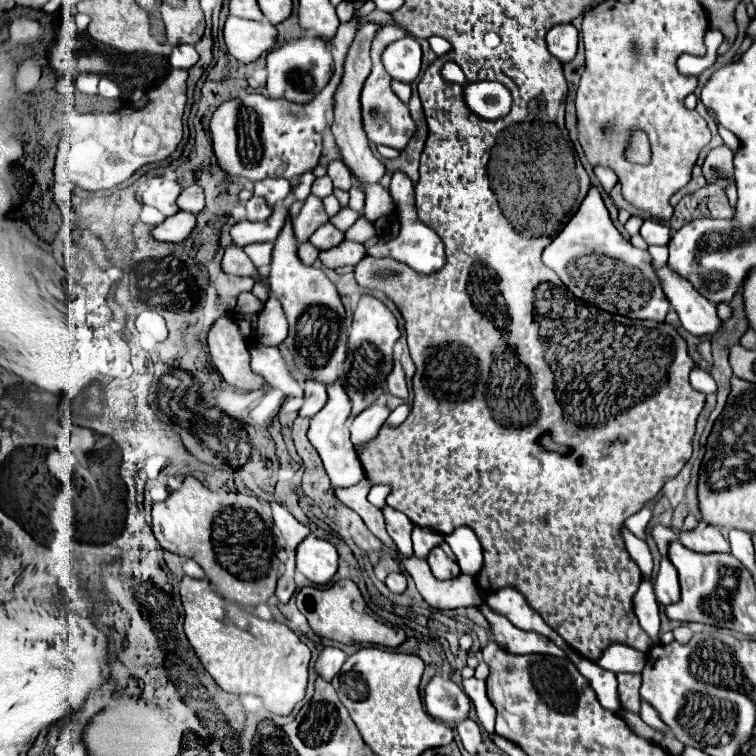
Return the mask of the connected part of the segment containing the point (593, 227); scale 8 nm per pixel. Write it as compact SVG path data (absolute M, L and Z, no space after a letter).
M591 188L581 208L563 232L543 250L543 264L581 300L611 312L639 320L663 320L669 302L649 268L649 252L635 248L613 226L597 188Z

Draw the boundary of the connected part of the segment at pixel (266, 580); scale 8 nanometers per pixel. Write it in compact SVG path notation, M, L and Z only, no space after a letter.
M187 476L183 486L171 492L165 502L153 504L151 526L159 544L169 552L195 560L223 598L241 606L257 606L275 594L279 566L275 540L257 512L259 506L255 496L217 494L197 478Z

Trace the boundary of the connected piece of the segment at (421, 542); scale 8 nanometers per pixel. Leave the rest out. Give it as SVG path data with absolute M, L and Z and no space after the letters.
M415 526L412 532L414 554L427 559L430 551L444 542L444 536L431 528Z

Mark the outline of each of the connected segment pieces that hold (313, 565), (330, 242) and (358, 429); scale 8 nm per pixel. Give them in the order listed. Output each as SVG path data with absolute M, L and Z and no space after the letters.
M309 534L297 548L297 570L313 584L329 584L339 566L339 554L333 544Z
M325 222L325 224L319 226L317 232L309 238L309 242L311 242L313 246L317 246L319 250L329 250L329 248L339 246L339 244L343 242L343 238L345 238L343 232L339 232L331 222Z
M375 402L369 408L365 408L363 412L359 412L353 420L351 420L351 440L355 444L355 450L359 450L359 444L371 440L371 436L377 436L381 424L387 420L389 416L389 406Z

